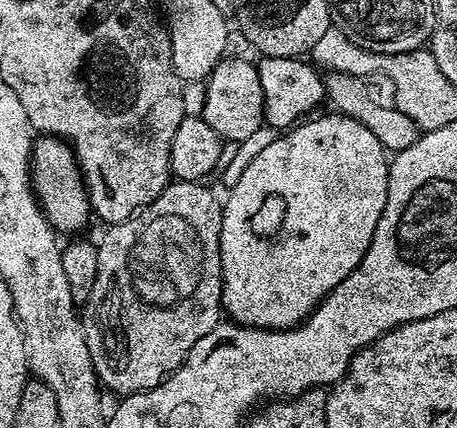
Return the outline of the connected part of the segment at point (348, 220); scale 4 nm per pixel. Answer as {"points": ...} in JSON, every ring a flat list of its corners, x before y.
{"points":[[338,112,330,113,320,113,315,116,320,116,320,118,312,117,310,120,300,121,286,132,275,136,268,146,260,145,253,156,253,162,242,173,241,180,226,191,221,220,221,240,219,241,219,255,223,269,222,309,230,321,237,322,241,326,256,326,258,330,288,330,290,326,297,326,304,318,308,318,315,307,327,297,327,294,333,292,333,288,337,288,337,284,341,284,341,280,345,280,349,272,359,267,373,240,377,220,381,220,381,212,385,212,389,192,388,151,383,149,381,140,377,140,377,136,373,136,373,132,365,128,365,124]]}

